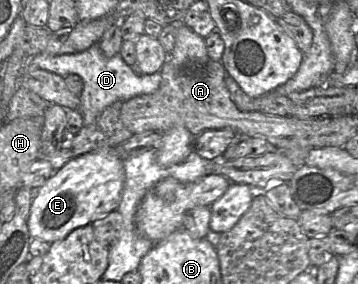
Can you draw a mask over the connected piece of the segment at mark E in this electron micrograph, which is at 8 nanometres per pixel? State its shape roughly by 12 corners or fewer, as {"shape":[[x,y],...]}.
{"shape":[[115,148],[75,157],[35,192],[31,237],[53,243],[117,210]]}

